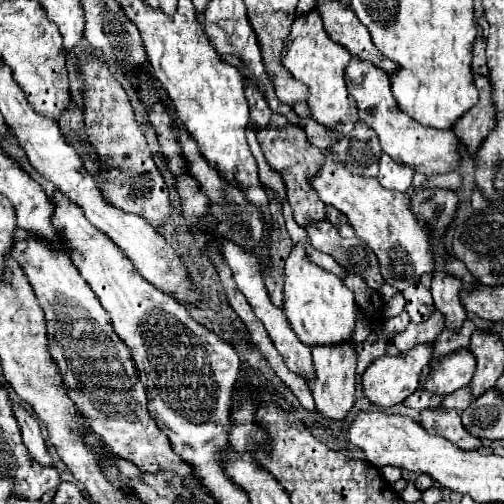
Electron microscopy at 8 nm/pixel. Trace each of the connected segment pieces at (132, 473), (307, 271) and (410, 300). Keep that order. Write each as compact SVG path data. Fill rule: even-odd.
M118 460L116 464L118 464L118 468L120 468L122 478L126 478L128 482L134 480L134 478L140 478L140 470L138 470L134 464L130 464L128 460Z
M294 246L284 266L284 314L300 342L306 346L354 342L354 294L344 286L344 282L336 274L326 272L316 264L310 264L306 260L304 246Z
M420 282L412 284L402 294L406 298L406 312L408 312L412 324L420 324L432 316L434 302L432 302L430 290L424 284L420 284Z

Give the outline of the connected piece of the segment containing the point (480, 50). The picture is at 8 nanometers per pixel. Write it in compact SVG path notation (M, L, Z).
M478 38L476 44L474 44L474 60L472 60L472 70L474 74L484 74L488 76L488 66L486 66L486 54L484 54L484 48L486 48L486 42L484 38Z

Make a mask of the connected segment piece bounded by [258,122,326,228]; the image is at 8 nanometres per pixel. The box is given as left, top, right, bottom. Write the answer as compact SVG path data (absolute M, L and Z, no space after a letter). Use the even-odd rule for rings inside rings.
M270 122L264 130L258 132L258 142L260 142L260 146L264 150L264 156L270 162L270 166L274 170L278 170L286 180L288 202L290 202L290 208L294 212L296 224L306 228L314 222L326 220L326 204L318 198L318 194L312 190L312 186L308 182L308 180L314 178L314 174L320 172L324 154L320 154L320 150L306 140L306 134L302 132L302 128L298 130L298 134L296 134L296 130L298 128L288 124L288 122Z

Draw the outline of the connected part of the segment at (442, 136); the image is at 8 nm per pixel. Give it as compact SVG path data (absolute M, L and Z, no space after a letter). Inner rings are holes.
M352 56L352 60L346 66L346 86L350 96L356 100L360 120L366 122L378 136L382 150L396 162L406 164L414 168L416 172L422 174L436 174L436 172L450 172L458 168L458 158L460 158L460 140L452 130L434 130L418 124L412 120L408 114L400 112L392 90L390 90L390 76L370 64L368 60L364 62L358 56Z

